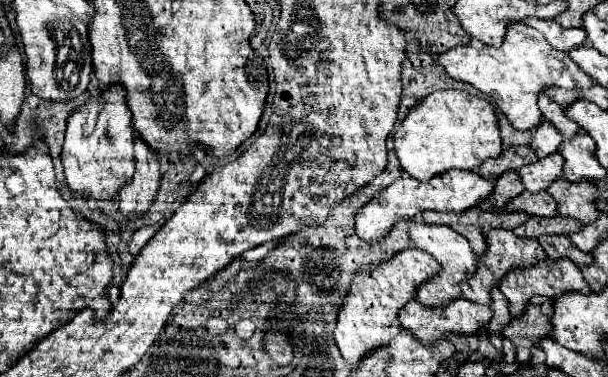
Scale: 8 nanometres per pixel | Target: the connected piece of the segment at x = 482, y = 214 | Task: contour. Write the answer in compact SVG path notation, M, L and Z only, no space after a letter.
M479 207L467 209L463 213L437 213L437 211L423 211L423 221L427 223L443 223L461 233L473 247L473 251L479 255L485 251L485 233L493 227L501 229L515 229L517 225L523 225L527 221L527 213L515 211L481 211Z

